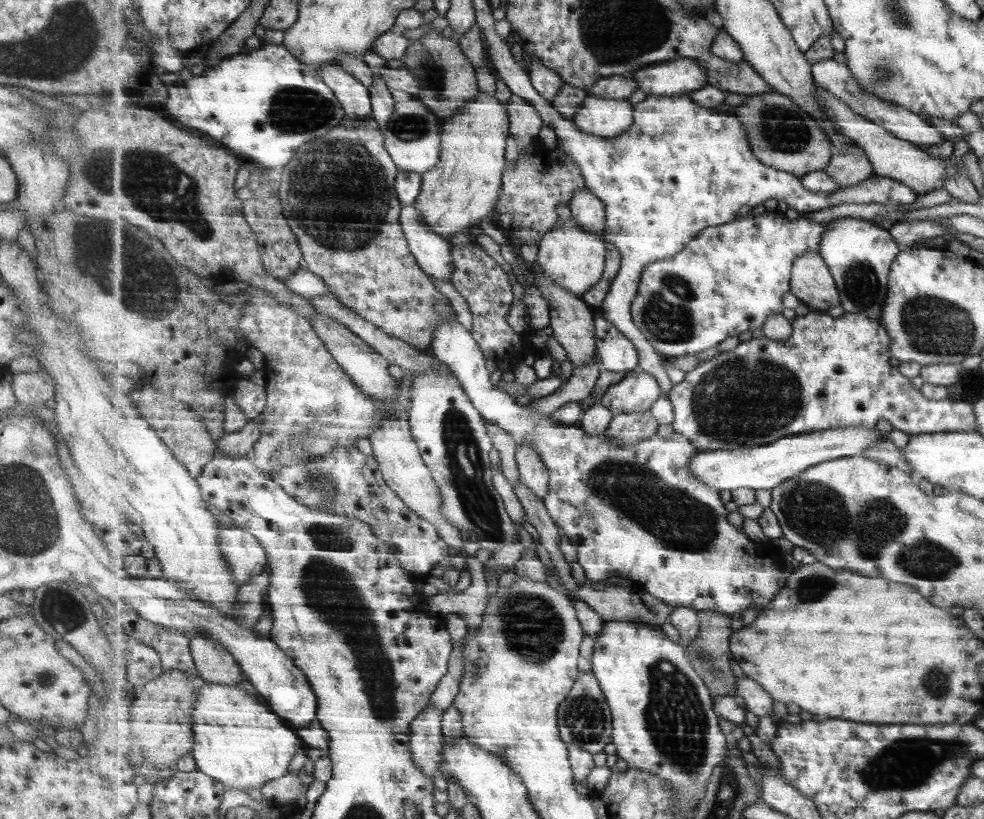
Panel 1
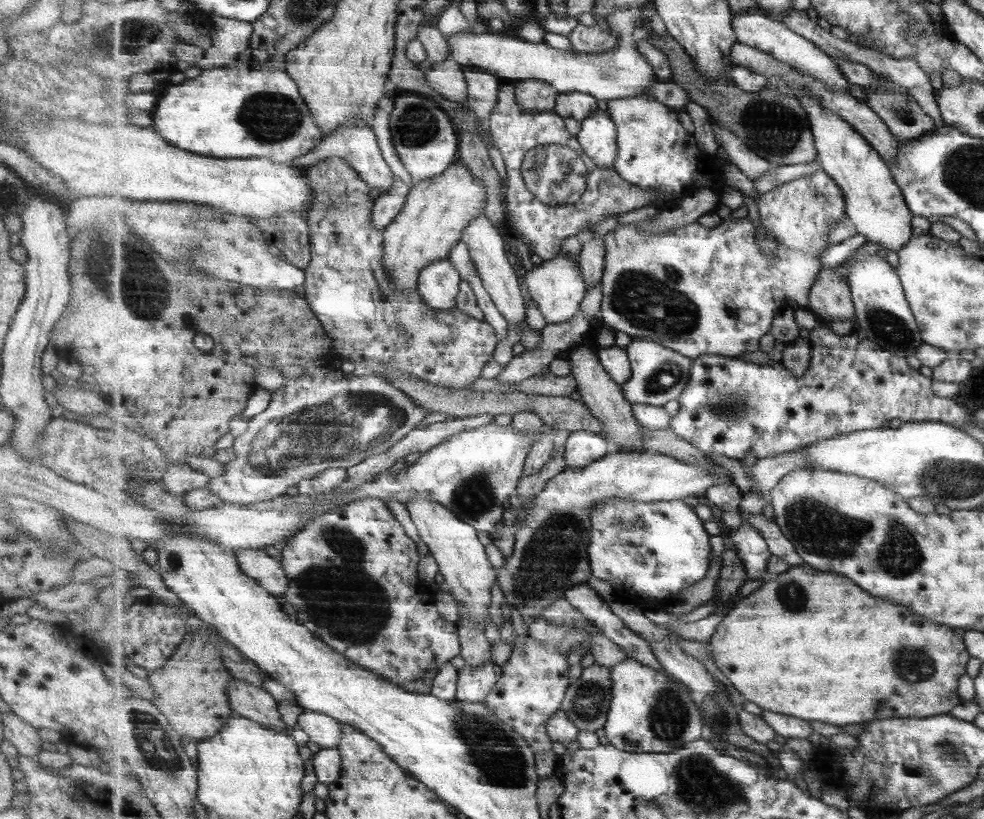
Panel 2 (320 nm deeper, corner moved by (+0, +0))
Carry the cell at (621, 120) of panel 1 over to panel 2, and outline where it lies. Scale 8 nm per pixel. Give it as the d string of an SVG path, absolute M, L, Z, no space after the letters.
M606 111L593 113L582 122L581 132L577 135L584 154L594 167L615 168L620 146L617 144L617 126Z

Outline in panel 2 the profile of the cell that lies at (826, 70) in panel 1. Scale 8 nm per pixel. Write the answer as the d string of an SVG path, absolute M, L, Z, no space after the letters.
M760 8L748 9L739 14L732 14L732 25L736 32L738 42L746 44L763 52L771 53L781 62L791 65L804 75L811 75L822 80L830 91L834 93L848 93L848 78L843 76L840 66L833 57L830 57L823 49L814 42L807 40L804 36L791 30L783 21L773 20L768 17Z

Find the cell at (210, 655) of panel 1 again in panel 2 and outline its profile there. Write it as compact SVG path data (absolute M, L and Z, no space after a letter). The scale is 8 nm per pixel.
M235 679L227 689L235 715L261 723L267 730L287 732L291 728L281 720L278 700L264 688L249 685L249 682Z

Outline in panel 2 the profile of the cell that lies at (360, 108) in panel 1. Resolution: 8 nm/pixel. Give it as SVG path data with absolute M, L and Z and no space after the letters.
M350 120L346 126L336 130L331 136L323 138L317 148L308 152L306 155L291 159L290 165L293 167L307 166L313 167L319 165L321 161L333 157L342 158L347 165L355 168L357 175L369 185L380 191L381 195L389 193L395 187L395 177L391 166L385 161L381 147L378 143L377 135L367 120Z

